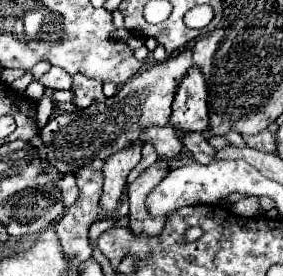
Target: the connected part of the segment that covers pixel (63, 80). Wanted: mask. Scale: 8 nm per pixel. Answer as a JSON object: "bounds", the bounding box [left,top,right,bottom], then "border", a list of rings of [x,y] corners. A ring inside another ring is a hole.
{"bounds":[39,67,71,89],"border":[[[51,67],[49,73],[45,73],[39,83],[45,89],[69,89],[71,87],[71,75],[67,75],[67,71],[63,71],[61,67]]]}

